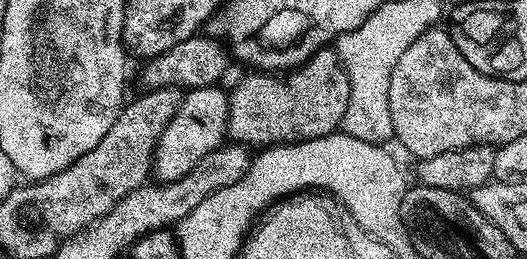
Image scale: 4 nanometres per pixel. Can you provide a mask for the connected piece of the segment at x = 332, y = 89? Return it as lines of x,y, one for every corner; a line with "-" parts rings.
334,48
320,49
306,63
282,75
272,75
267,71
251,71
248,74
248,77
243,77
236,83
235,90
230,90
227,99
229,103
227,137
232,142
248,147
290,145
293,141
321,139
342,126
345,107
349,107
349,75
340,63
339,54

